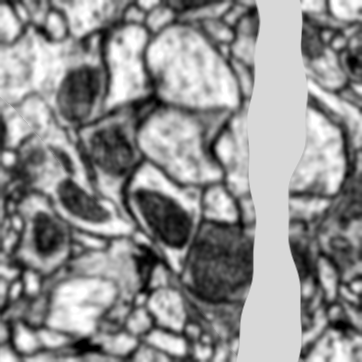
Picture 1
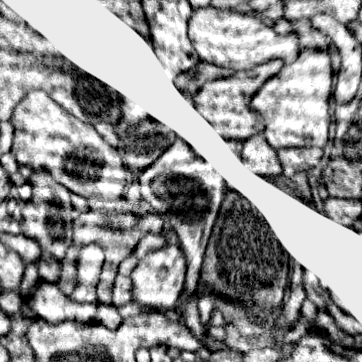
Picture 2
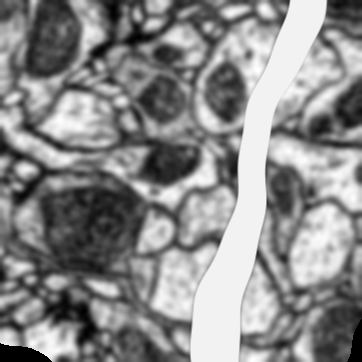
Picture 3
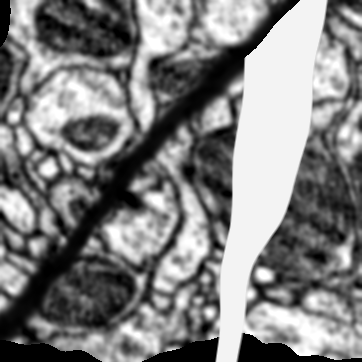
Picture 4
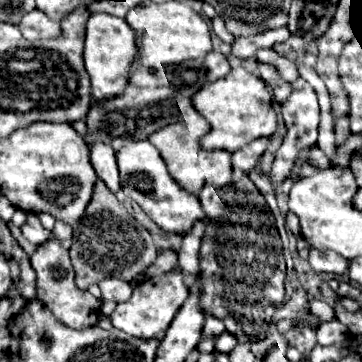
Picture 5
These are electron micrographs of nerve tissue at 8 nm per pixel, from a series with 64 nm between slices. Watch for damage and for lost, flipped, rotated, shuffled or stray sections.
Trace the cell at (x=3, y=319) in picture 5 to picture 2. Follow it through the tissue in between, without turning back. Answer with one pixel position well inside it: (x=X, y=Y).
(x=31, y=276)

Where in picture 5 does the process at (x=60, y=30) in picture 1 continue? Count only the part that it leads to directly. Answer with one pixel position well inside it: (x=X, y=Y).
(x=35, y=25)

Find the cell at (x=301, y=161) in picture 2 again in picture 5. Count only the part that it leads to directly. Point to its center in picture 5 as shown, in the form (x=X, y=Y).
(x=245, y=160)

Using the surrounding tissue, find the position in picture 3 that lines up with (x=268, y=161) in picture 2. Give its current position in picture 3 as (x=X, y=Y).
(x=147, y=245)

